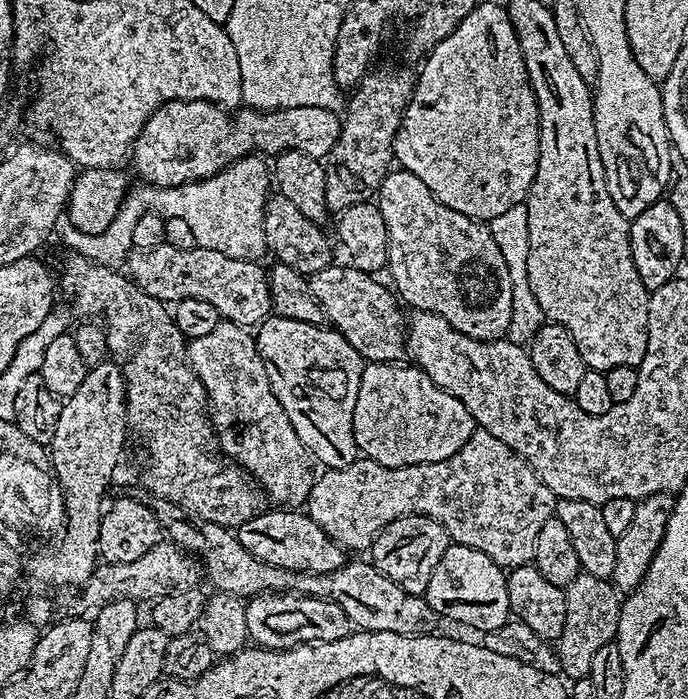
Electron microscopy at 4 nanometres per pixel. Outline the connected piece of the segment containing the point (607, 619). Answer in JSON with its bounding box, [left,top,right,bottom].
[554,571,621,682]

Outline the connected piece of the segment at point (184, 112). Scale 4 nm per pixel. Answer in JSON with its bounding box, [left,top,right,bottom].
[131,103,341,187]

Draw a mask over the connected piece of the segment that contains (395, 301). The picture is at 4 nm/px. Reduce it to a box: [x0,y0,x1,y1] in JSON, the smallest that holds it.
[310,262,406,362]

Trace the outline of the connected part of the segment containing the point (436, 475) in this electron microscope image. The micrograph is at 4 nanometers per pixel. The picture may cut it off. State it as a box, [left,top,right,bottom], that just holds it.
[306,430,558,566]

